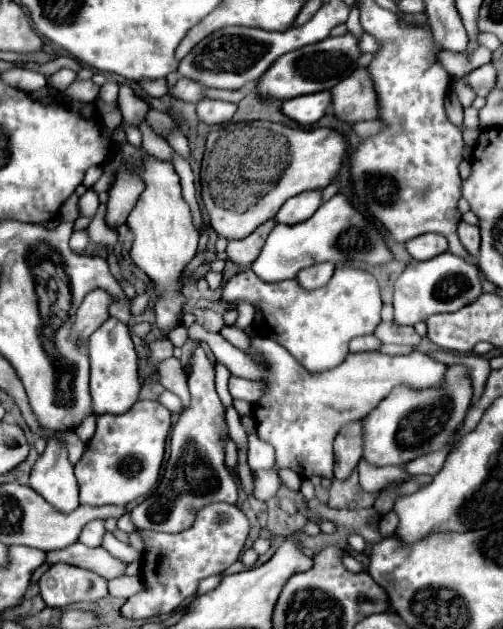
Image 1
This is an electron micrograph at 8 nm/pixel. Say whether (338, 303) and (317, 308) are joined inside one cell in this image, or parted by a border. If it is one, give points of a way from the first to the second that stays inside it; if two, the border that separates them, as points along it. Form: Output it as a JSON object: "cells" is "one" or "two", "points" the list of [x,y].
{"cells":"one","points":[[327,306]]}

